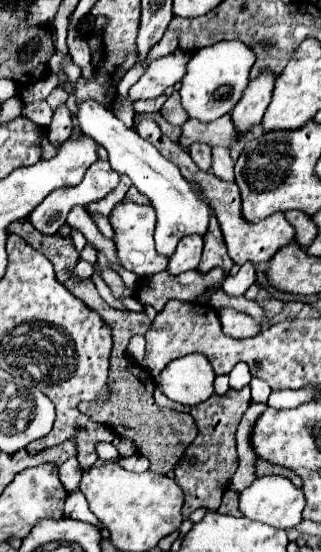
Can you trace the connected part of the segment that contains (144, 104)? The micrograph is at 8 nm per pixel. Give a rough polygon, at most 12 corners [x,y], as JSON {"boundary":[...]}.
{"boundary":[[164,94],[152,100],[138,100],[136,112],[158,112],[162,108]]}

